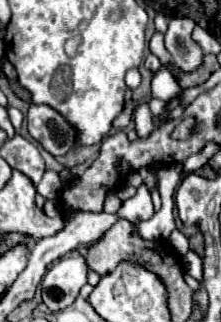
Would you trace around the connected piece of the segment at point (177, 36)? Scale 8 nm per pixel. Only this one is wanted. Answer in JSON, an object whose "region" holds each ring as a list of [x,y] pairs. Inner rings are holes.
{"region":[[[167,17],[167,33],[165,33],[165,45],[173,57],[173,63],[181,71],[193,71],[201,65],[203,51],[199,45],[191,41],[191,31],[195,27],[195,21],[191,17]]]}

